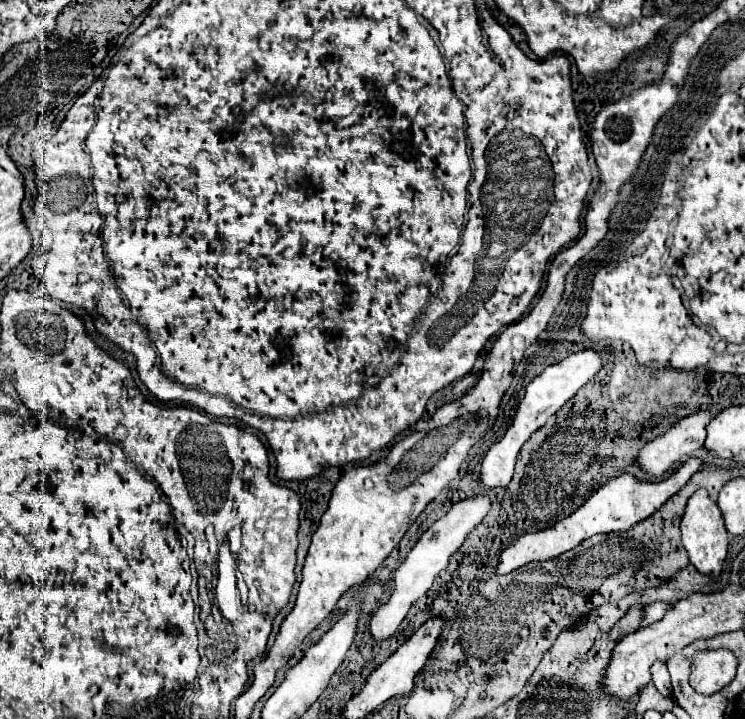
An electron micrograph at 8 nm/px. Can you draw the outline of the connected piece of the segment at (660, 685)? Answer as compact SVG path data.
M657 661L657 663L651 667L651 681L653 681L653 685L655 685L664 696L669 697L672 695L670 675L663 661Z

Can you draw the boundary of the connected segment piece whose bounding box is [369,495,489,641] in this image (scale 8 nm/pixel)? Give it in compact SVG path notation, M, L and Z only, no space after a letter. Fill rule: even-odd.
M479 495L479 497L473 497L473 499L465 499L465 501L457 503L457 505L453 505L453 509L447 515L443 515L439 521L435 521L421 535L421 539L417 541L417 545L409 551L409 555L405 557L405 561L401 563L401 567L395 571L395 589L393 589L389 601L385 605L381 605L371 615L369 631L371 631L371 637L375 641L383 641L383 639L391 637L397 631L397 627L405 619L409 607L431 589L435 577L447 567L449 557L463 545L467 533L471 529L475 529L487 513L489 513L489 497Z

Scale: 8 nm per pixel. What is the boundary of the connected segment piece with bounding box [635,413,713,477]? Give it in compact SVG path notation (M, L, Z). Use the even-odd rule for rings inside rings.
M695 413L677 421L665 435L647 443L635 457L635 465L649 477L663 477L679 461L699 453L705 443L705 425L711 413Z

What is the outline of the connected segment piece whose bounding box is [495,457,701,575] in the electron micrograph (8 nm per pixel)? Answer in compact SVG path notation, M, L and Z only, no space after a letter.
M691 457L689 461L685 461L673 475L669 475L667 479L661 481L637 481L633 475L619 475L611 481L607 481L601 489L597 489L595 493L589 495L589 499L569 517L553 523L551 527L537 531L537 533L525 533L519 539L515 539L513 545L509 545L501 557L499 563L495 567L497 575L507 575L527 563L535 563L535 561L547 561L547 559L555 559L557 555L577 547L581 541L597 535L597 533L613 533L613 531L629 531L635 523L647 519L649 515L653 515L669 497L673 497L689 479L693 473L697 473L701 467L701 459Z

